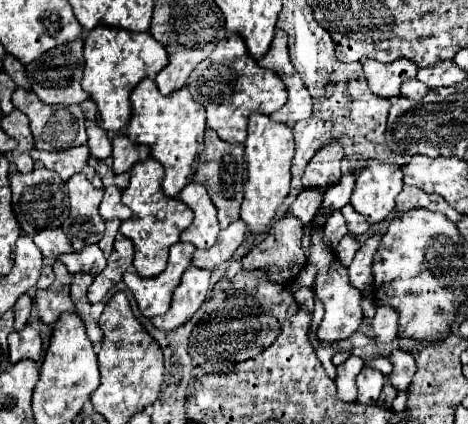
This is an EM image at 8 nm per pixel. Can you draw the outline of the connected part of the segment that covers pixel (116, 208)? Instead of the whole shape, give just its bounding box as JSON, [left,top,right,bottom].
[100,187,132,221]

